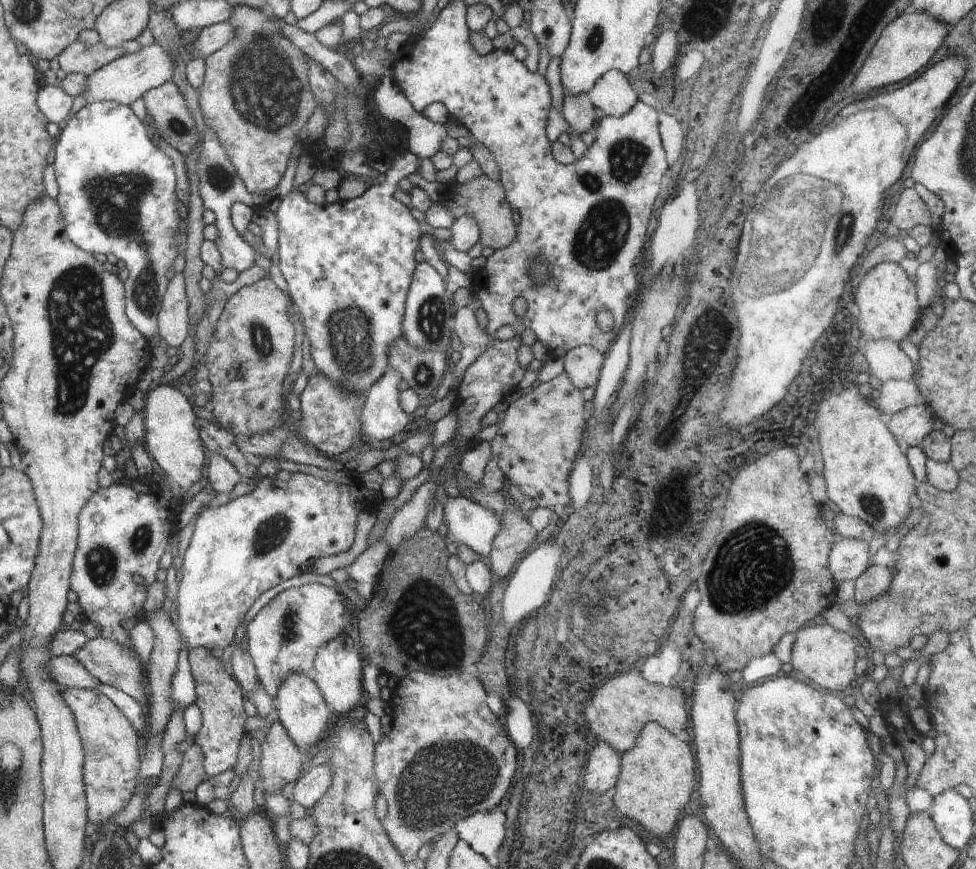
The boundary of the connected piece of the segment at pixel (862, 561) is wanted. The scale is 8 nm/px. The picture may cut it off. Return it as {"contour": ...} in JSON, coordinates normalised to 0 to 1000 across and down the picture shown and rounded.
{"contour":[[[861,619],[849,635],[849,652],[857,670],[875,667],[891,649],[889,626],[879,620]]]}

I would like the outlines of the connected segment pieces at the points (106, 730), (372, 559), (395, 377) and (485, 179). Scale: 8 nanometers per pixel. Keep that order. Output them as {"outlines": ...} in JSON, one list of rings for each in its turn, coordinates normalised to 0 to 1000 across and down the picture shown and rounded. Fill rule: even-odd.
{"outlines":[[[[98,791],[66,792],[63,804],[75,822],[85,858],[89,940],[99,951],[111,949],[123,932],[129,930],[140,906],[145,847],[119,811]]],[[[387,621],[382,628],[375,632],[360,650],[355,652],[355,658],[359,666],[365,670],[365,680],[379,693],[384,679],[386,678],[387,665],[391,658],[392,647],[397,644],[399,636],[397,624]]],[[[403,423],[398,425],[375,451],[370,470],[370,487],[372,493],[371,505],[373,511],[381,504],[395,506],[395,504],[412,503],[418,489],[418,478],[412,473],[408,464],[408,441],[412,435]]],[[[496,200],[486,204],[484,207],[474,212],[467,209],[463,216],[461,214],[457,216],[447,235],[453,235],[453,237],[459,239],[466,253],[475,247],[482,247],[484,251],[487,251],[492,266],[491,278],[496,284],[501,283],[509,289],[510,287],[517,284],[520,280],[524,280],[529,272],[530,257],[527,255],[526,242],[523,237],[523,234],[519,231],[517,219],[512,207],[503,207],[499,201]]]]}

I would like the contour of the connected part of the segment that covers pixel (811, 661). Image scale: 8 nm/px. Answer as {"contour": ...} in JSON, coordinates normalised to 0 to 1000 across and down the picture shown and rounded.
{"contour":[[[848,718],[829,723],[822,722],[820,725],[816,726],[816,736],[811,745],[809,764],[814,771],[813,773],[817,778],[823,776],[828,783],[832,783],[834,787],[838,787],[840,792],[859,796],[859,794],[866,794],[866,792],[873,791],[876,784],[880,783],[875,774],[875,763],[879,757],[877,754],[878,748],[880,748],[880,746],[874,728],[860,726]]]}

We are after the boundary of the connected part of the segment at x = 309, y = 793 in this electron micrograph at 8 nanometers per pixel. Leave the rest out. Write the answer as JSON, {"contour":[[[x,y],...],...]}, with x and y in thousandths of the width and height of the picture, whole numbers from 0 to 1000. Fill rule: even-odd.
{"contour":[[[338,878],[322,880],[303,898],[299,918],[301,925],[304,929],[321,929],[335,913],[340,896],[341,881]]]}

